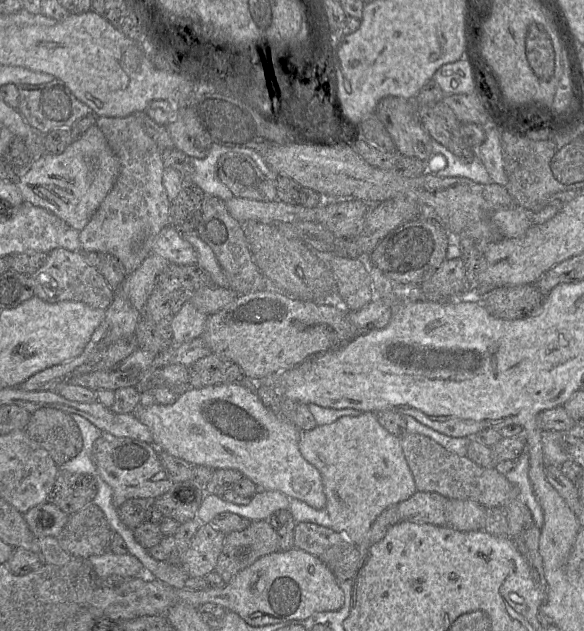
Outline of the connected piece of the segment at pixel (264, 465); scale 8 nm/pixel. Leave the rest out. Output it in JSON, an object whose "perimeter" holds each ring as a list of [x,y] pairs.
{"perimeter":[[[244,382],[189,388],[178,395],[171,405],[139,406],[133,415],[152,433],[153,444],[160,450],[194,465],[212,469],[236,469],[251,479],[261,490],[280,491],[289,498],[299,499],[315,509],[325,509],[327,498],[319,470],[310,464],[299,450],[300,430],[287,420],[268,410],[257,393]]]}

